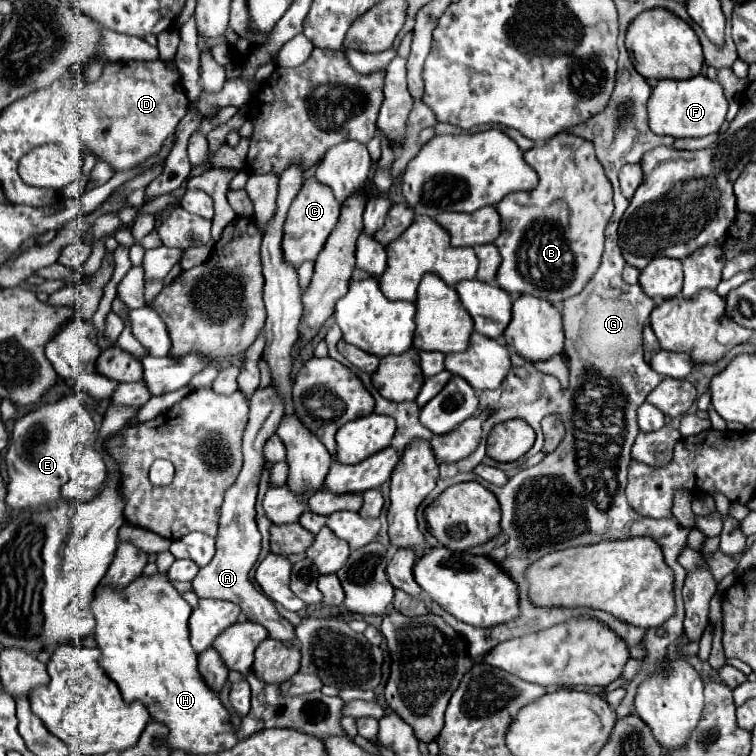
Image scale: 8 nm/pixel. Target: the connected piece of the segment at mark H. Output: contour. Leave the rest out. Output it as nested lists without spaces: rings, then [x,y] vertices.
[[[139,575],[125,589],[101,585],[91,611],[97,621],[93,637],[101,649],[99,665],[119,685],[127,703],[141,701],[155,721],[169,727],[169,749],[183,749],[187,755],[211,755],[237,743],[219,693],[209,689],[197,673],[197,653],[189,643],[187,629],[191,607],[167,575]]]

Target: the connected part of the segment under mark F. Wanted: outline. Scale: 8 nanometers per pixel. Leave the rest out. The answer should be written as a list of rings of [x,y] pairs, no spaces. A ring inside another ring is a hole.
[[[697,75],[685,81],[659,81],[647,103],[649,127],[657,135],[671,137],[705,137],[717,133],[727,115],[727,99],[717,81]]]

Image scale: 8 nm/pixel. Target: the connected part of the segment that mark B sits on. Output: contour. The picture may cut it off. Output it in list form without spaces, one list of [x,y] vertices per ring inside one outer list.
[[[559,133],[541,147],[525,151],[523,157],[537,171],[539,183],[533,191],[517,191],[505,195],[497,205],[501,215],[501,235],[497,237],[495,245],[503,257],[503,263],[497,271],[495,283],[511,297],[529,293],[551,303],[561,303],[563,299],[581,293],[581,289],[597,271],[603,253],[605,227],[613,213],[613,189],[603,173],[601,163],[595,157],[593,143],[585,141],[583,137]]]

